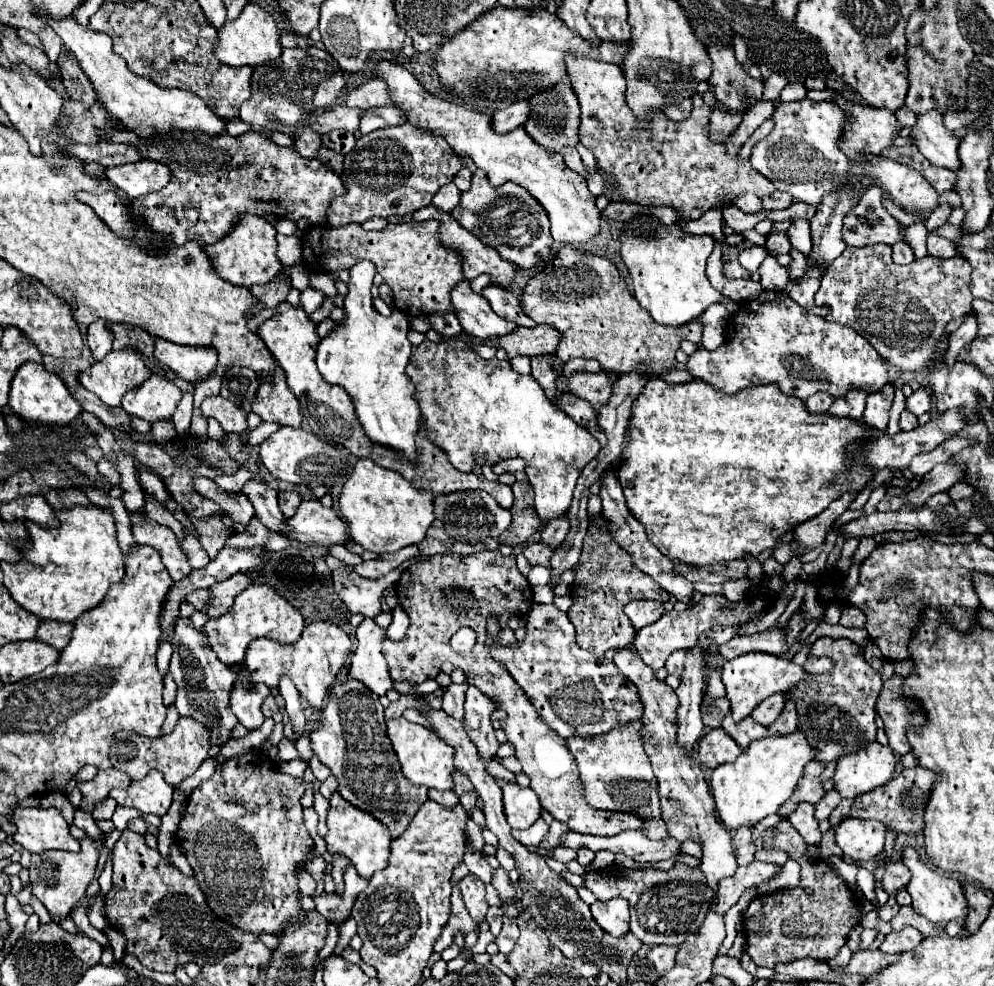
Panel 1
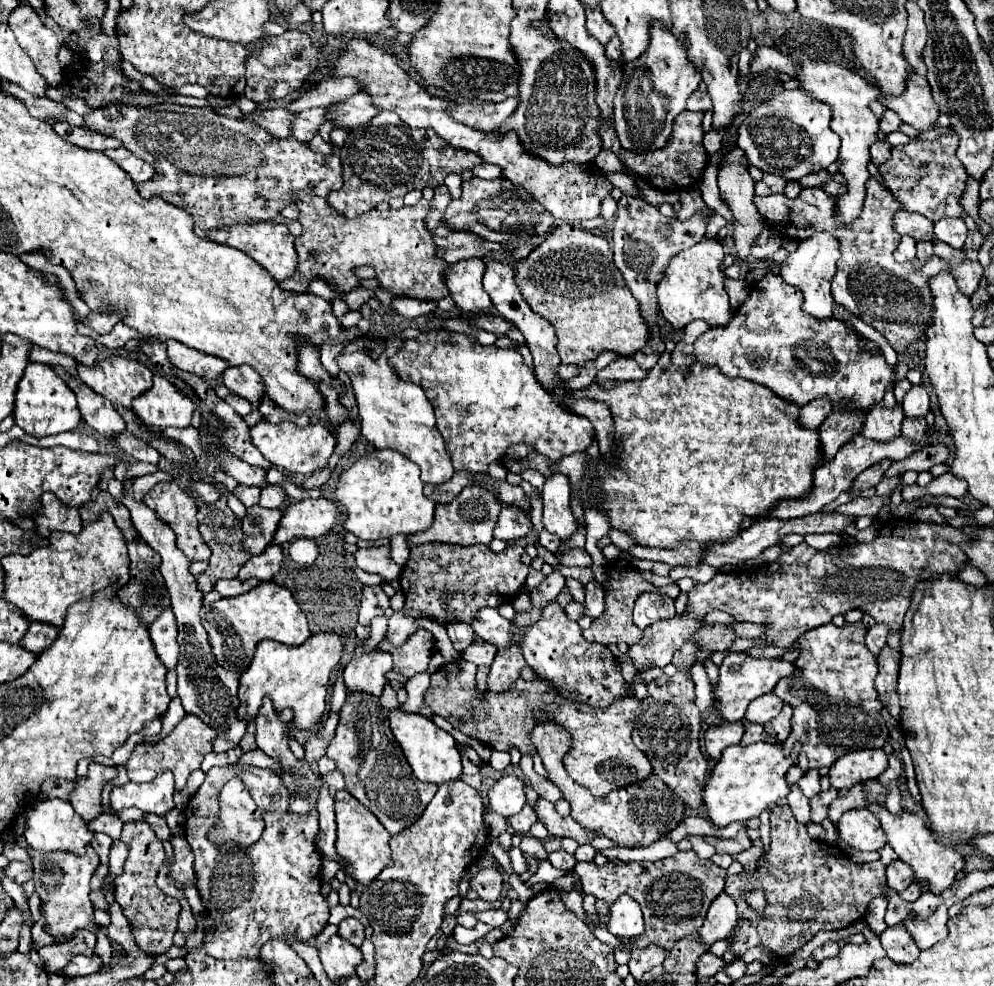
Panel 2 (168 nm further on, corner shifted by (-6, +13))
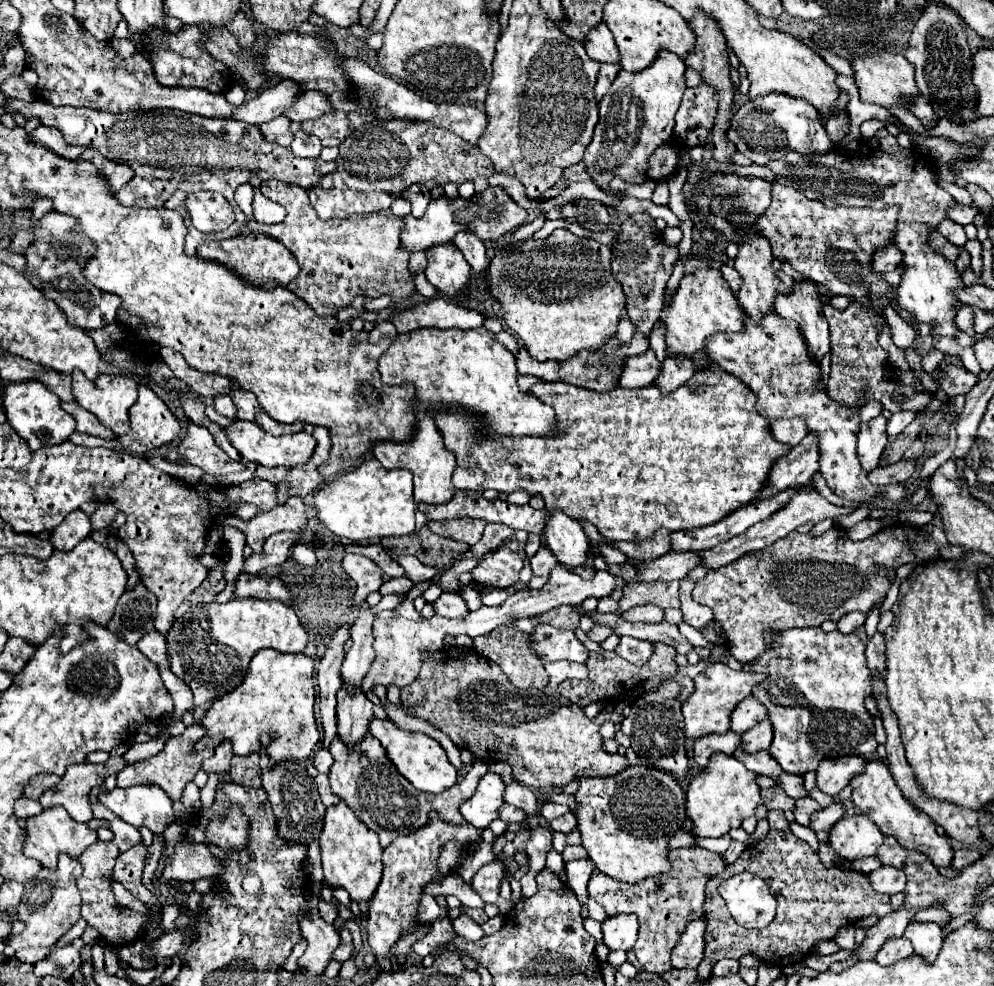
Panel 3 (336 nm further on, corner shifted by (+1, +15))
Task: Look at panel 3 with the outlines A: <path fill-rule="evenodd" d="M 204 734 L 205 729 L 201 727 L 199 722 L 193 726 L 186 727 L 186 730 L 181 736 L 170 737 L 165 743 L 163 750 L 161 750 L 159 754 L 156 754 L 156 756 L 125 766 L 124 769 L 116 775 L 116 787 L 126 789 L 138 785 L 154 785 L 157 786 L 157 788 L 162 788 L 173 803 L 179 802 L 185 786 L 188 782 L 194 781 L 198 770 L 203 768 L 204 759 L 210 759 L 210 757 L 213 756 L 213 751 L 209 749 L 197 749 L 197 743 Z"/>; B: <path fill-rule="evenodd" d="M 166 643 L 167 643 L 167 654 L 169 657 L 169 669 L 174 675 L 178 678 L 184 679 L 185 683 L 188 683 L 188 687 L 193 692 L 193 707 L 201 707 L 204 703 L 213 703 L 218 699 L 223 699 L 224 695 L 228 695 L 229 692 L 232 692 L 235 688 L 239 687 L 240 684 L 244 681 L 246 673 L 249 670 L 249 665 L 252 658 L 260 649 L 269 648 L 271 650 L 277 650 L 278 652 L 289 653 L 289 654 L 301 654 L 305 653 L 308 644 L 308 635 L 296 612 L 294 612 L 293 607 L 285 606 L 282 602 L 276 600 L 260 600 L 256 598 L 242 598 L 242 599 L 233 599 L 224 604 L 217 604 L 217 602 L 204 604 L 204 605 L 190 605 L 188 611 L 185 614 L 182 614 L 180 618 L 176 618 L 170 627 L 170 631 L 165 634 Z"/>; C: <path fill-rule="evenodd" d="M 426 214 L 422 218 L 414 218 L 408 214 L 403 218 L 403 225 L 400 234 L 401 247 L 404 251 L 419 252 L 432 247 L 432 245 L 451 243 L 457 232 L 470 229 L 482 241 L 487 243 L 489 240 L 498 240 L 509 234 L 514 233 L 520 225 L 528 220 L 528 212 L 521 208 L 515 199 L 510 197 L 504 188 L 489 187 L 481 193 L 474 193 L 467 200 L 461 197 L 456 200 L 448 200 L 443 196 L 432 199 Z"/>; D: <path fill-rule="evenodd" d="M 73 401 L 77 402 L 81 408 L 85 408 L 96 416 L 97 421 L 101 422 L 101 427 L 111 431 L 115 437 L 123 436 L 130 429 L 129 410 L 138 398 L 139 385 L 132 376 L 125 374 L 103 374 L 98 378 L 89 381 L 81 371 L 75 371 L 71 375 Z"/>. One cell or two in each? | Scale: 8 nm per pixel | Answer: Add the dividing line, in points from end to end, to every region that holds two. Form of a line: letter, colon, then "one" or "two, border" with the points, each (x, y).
A: one
B: one
C: one
D: one

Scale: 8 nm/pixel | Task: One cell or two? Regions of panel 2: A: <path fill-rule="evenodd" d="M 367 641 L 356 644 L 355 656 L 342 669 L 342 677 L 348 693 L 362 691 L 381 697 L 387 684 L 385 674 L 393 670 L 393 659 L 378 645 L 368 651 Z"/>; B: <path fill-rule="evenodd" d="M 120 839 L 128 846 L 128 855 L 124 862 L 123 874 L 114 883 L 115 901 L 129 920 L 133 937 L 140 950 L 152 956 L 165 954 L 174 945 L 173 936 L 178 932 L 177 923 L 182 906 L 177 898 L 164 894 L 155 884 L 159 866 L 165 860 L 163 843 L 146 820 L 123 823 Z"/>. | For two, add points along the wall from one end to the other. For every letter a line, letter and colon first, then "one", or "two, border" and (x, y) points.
A: one
B: one

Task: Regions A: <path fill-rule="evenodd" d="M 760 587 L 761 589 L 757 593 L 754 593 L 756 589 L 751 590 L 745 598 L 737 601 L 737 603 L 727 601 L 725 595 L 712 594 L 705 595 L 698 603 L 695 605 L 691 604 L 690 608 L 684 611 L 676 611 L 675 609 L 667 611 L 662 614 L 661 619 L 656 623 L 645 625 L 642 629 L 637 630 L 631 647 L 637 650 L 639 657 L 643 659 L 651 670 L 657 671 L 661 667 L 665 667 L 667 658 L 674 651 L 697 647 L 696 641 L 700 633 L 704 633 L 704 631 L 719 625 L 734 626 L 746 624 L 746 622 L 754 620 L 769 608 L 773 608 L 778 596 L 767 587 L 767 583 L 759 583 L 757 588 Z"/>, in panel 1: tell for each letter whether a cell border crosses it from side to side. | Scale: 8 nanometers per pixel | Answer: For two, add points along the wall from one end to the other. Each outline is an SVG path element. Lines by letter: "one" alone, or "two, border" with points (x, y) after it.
A: one

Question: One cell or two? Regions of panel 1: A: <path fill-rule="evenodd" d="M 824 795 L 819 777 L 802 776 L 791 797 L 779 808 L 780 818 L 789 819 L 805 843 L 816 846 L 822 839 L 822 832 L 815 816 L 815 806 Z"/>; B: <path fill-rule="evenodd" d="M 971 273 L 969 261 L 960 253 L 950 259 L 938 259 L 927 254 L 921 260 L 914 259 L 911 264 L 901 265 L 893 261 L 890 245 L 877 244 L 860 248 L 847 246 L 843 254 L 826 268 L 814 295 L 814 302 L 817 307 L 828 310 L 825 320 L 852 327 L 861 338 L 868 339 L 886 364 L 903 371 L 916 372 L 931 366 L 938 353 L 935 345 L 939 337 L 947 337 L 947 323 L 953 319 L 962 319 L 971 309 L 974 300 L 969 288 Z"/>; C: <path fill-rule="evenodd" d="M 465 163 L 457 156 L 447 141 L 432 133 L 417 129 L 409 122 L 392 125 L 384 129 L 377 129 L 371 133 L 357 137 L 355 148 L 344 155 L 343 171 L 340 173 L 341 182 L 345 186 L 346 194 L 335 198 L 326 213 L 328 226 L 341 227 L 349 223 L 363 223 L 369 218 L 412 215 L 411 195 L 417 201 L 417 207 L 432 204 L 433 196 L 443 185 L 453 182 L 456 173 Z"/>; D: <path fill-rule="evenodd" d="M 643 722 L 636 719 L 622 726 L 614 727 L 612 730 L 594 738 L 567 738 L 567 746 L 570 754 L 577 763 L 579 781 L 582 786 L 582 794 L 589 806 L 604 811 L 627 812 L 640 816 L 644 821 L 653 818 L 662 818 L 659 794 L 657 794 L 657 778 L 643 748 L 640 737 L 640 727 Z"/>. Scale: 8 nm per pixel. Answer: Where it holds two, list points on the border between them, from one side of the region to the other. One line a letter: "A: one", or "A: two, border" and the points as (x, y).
A: two, border (813, 804), (801, 801), (787, 817)
B: one
C: one
D: one

